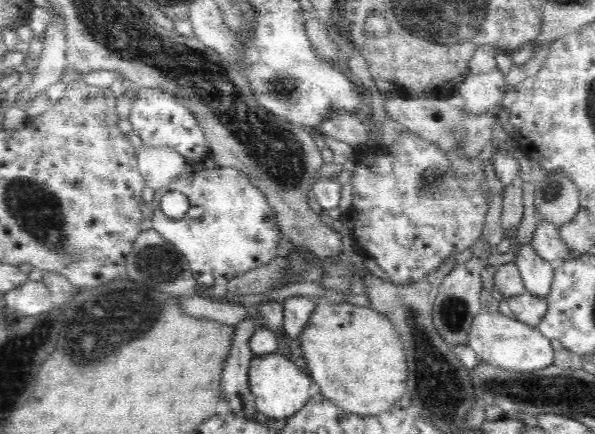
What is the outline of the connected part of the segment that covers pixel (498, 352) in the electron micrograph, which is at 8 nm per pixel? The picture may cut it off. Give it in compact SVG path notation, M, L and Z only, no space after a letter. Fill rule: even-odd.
M481 311L477 314L467 331L466 344L482 362L513 372L538 371L553 364L555 356L550 340L545 338L538 328L523 324L499 311L492 313Z

